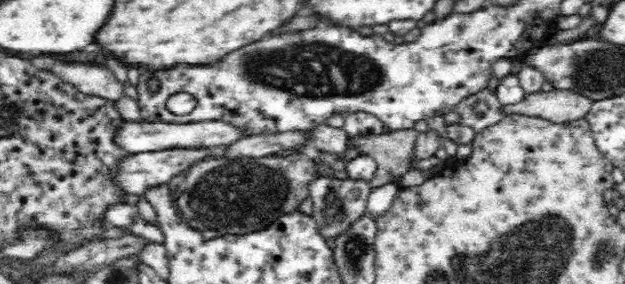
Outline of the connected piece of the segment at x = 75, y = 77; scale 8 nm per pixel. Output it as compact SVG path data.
M57 64L55 74L65 82L73 83L83 93L113 99L123 98L125 88L113 71L105 66L85 64Z

